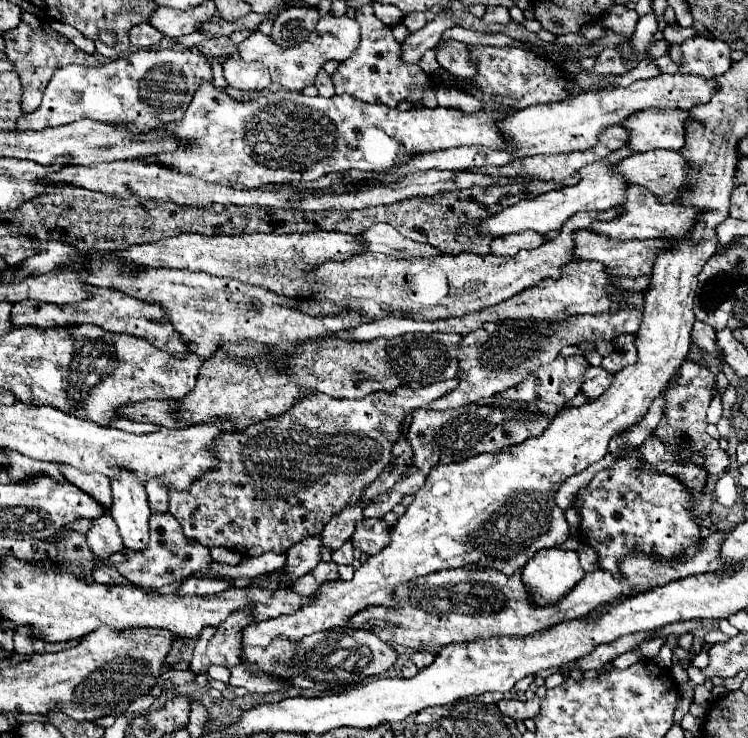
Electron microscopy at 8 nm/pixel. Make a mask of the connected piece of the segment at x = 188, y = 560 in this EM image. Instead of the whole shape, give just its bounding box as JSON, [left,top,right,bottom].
[111,515,211,589]

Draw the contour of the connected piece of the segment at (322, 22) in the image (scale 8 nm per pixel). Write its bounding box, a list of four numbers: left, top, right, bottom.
[237,13,359,91]

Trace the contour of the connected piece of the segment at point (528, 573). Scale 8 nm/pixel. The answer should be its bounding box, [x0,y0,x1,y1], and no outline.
[522,549,583,605]

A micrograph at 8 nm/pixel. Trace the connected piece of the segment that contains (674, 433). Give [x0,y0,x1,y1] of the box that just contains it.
[653,361,729,477]

